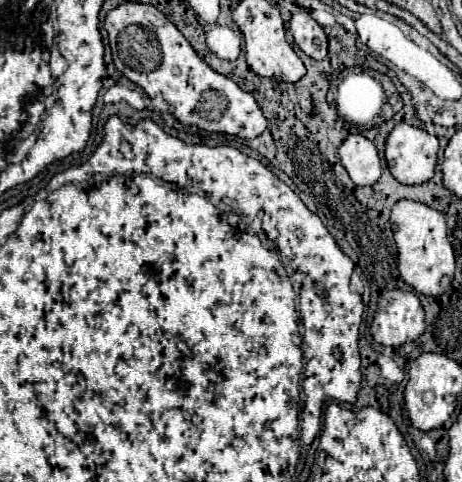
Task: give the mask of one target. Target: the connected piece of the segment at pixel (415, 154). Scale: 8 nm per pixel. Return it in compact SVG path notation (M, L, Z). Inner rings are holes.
M405 122L395 124L385 140L387 168L401 184L423 184L433 178L439 140Z

